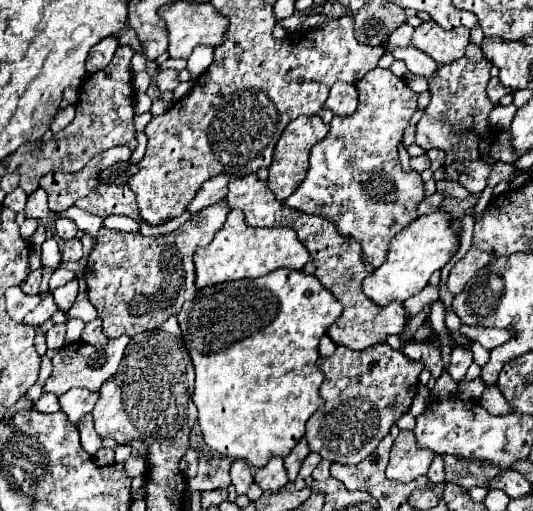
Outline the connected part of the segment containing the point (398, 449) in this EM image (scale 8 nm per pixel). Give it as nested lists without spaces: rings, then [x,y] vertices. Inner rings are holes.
[[[401,431],[391,447],[391,459],[387,465],[387,479],[409,483],[419,475],[425,475],[435,453],[431,449],[419,449],[415,445],[413,431]]]

